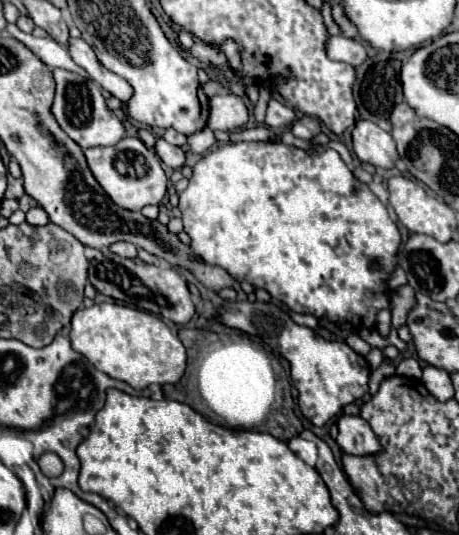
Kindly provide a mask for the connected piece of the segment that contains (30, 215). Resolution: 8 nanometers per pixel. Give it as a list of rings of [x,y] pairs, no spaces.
[[[33,206],[27,212],[27,222],[33,224],[33,226],[45,226],[49,222],[49,216],[41,206]]]

